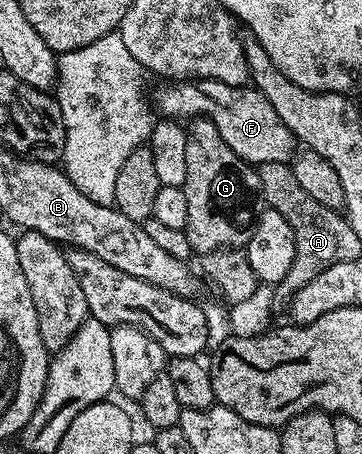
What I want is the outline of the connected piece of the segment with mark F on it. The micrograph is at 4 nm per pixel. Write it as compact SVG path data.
M191 79L169 81L157 95L156 110L166 119L189 121L194 117L210 119L219 129L219 137L231 145L231 149L244 163L289 163L295 154L293 135L283 125L279 113L263 97L263 93L249 85L232 87L214 79Z

